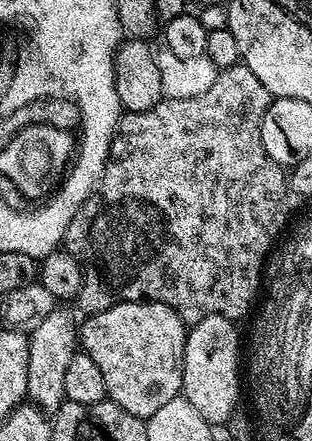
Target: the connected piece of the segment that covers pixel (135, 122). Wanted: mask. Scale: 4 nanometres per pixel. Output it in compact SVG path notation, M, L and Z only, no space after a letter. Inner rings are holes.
M243 62L219 70L216 81L200 97L180 97L168 99L163 97L157 105L147 111L127 111L118 121L118 128L114 131L114 140L110 143L110 156L98 186L86 198L84 205L72 217L66 230L64 250L72 253L83 265L95 263L99 267L98 275L110 286L113 298L128 303L163 303L171 307L182 322L187 325L199 323L209 315L222 315L225 319L241 321L250 310L256 307L256 300L260 295L262 283L262 266L266 263L266 254L274 243L274 238L282 231L286 223L286 214L290 211L290 185L287 168L282 167L264 149L262 140L256 137L262 127L262 118L268 109L272 96L268 88L261 83Z

